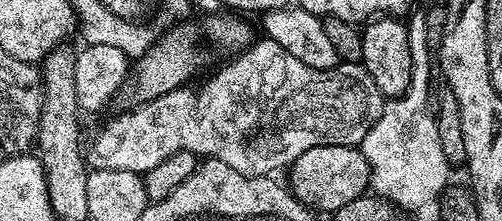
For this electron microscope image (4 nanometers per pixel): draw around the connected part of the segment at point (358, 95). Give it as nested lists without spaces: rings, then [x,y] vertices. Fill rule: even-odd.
[[[261,37],[259,40],[253,41],[252,45],[248,47],[247,50],[237,53],[236,58],[233,60],[229,66],[224,66],[216,75],[208,76],[203,79],[203,82],[206,83],[206,88],[204,92],[197,92],[195,88],[192,88],[192,96],[204,96],[202,102],[198,98],[198,104],[202,104],[202,110],[194,112],[194,116],[186,116],[186,120],[182,120],[182,88],[175,90],[174,92],[166,92],[166,96],[158,96],[154,100],[149,102],[140,102],[137,105],[137,110],[132,110],[129,114],[120,114],[117,118],[112,118],[96,135],[92,138],[92,143],[87,143],[86,146],[86,162],[91,169],[94,170],[114,170],[116,172],[134,172],[135,174],[144,175],[147,170],[150,168],[156,167],[157,164],[162,164],[162,160],[166,160],[166,152],[168,152],[168,142],[170,140],[168,136],[176,136],[176,146],[178,144],[188,144],[192,148],[198,148],[198,156],[204,150],[208,152],[214,152],[214,156],[218,154],[222,164],[230,164],[230,168],[234,168],[234,172],[242,172],[246,176],[251,178],[263,178],[265,176],[275,175],[277,172],[275,170],[283,171],[285,168],[291,167],[292,161],[294,161],[298,156],[302,156],[302,152],[306,152],[306,148],[318,148],[319,146],[354,146],[359,147],[360,141],[364,139],[365,136],[370,132],[370,128],[378,120],[378,116],[384,111],[384,103],[386,101],[383,94],[380,93],[378,84],[374,84],[374,80],[369,76],[366,71],[364,71],[363,65],[352,64],[347,67],[348,74],[339,74],[339,69],[330,69],[330,70],[319,70],[318,68],[307,67],[306,64],[302,64],[301,60],[298,60],[297,57],[292,56],[290,52],[286,52],[285,48],[282,48],[281,44],[276,44],[274,40]],[[274,112],[290,112],[290,124],[280,124],[282,120],[282,114],[274,114]],[[260,124],[266,124],[266,134],[262,132],[256,132],[254,128],[260,128]]]

